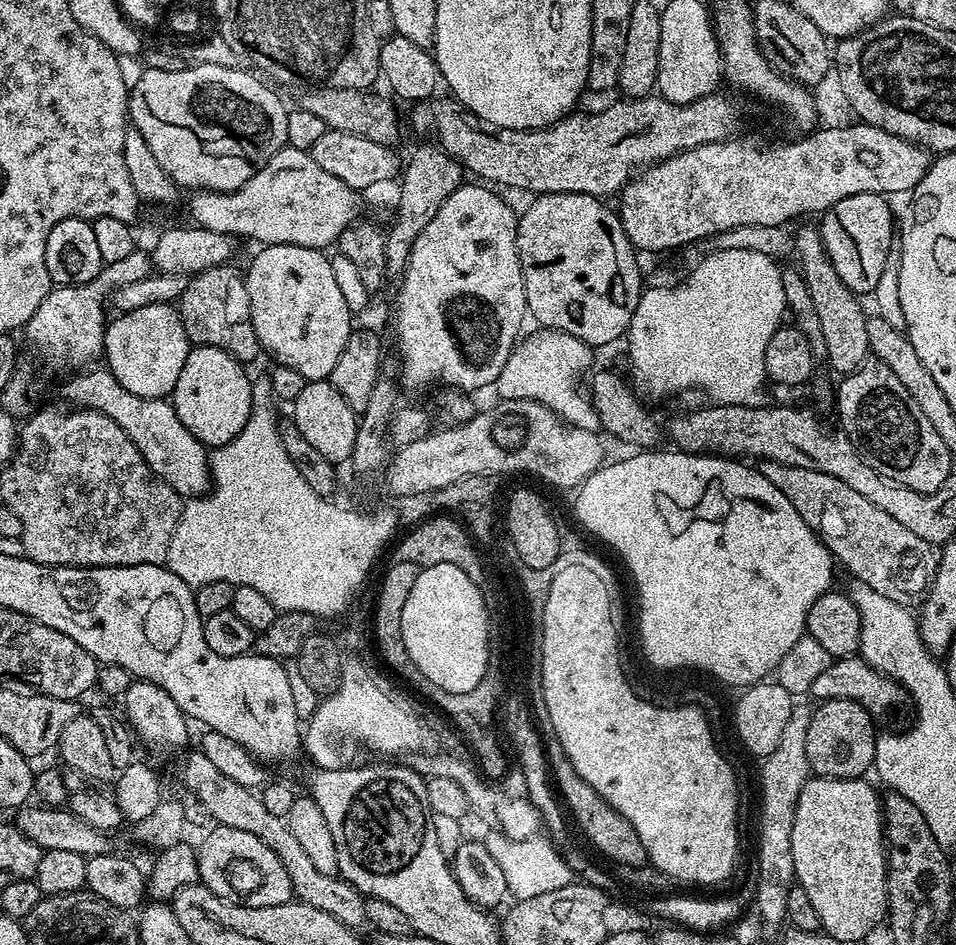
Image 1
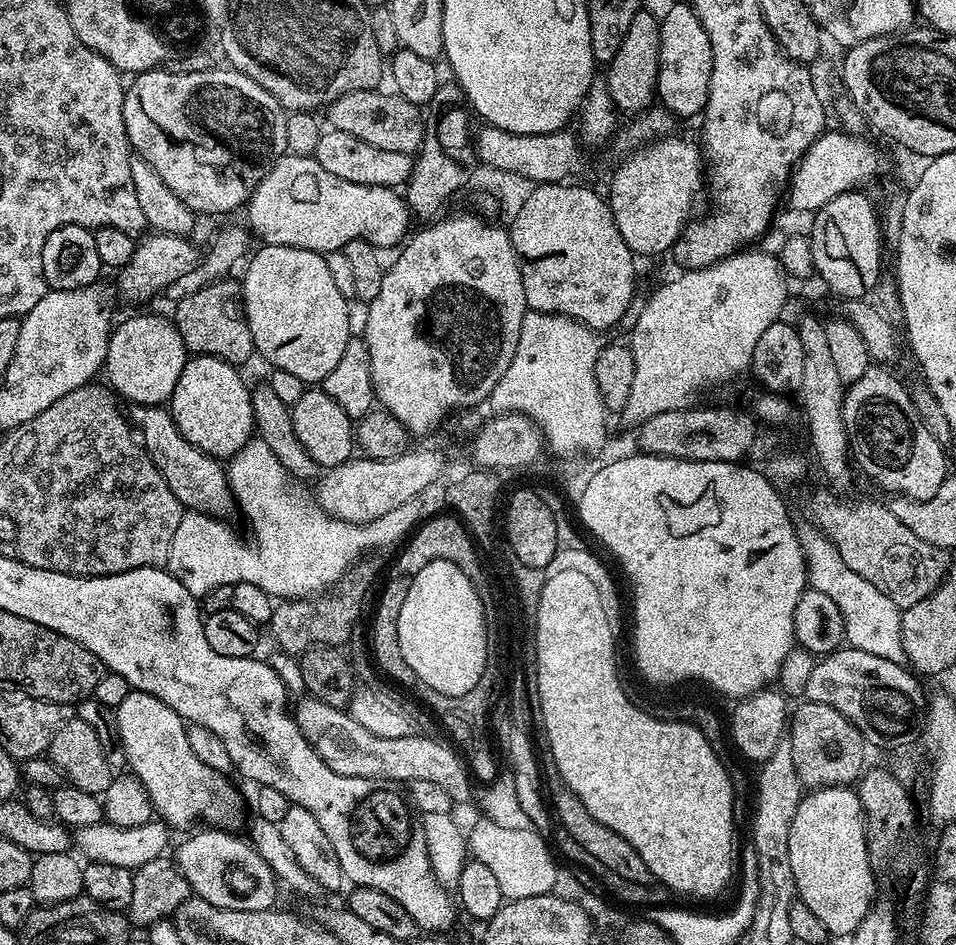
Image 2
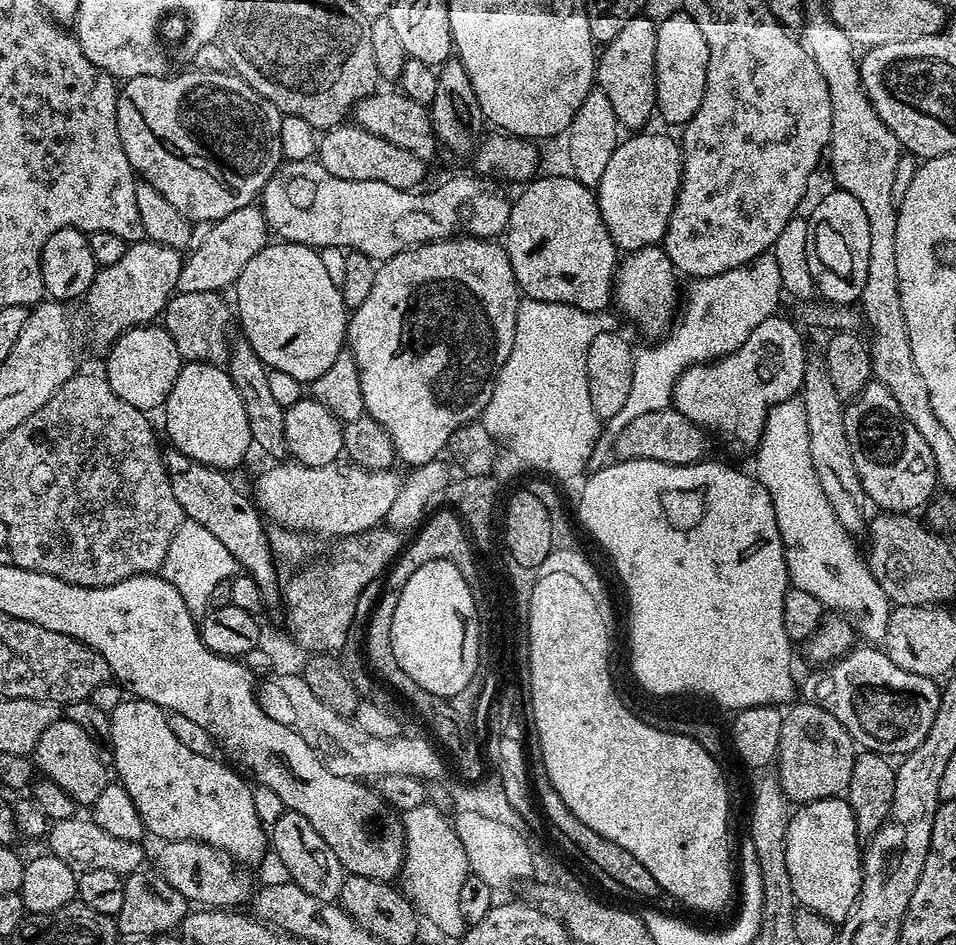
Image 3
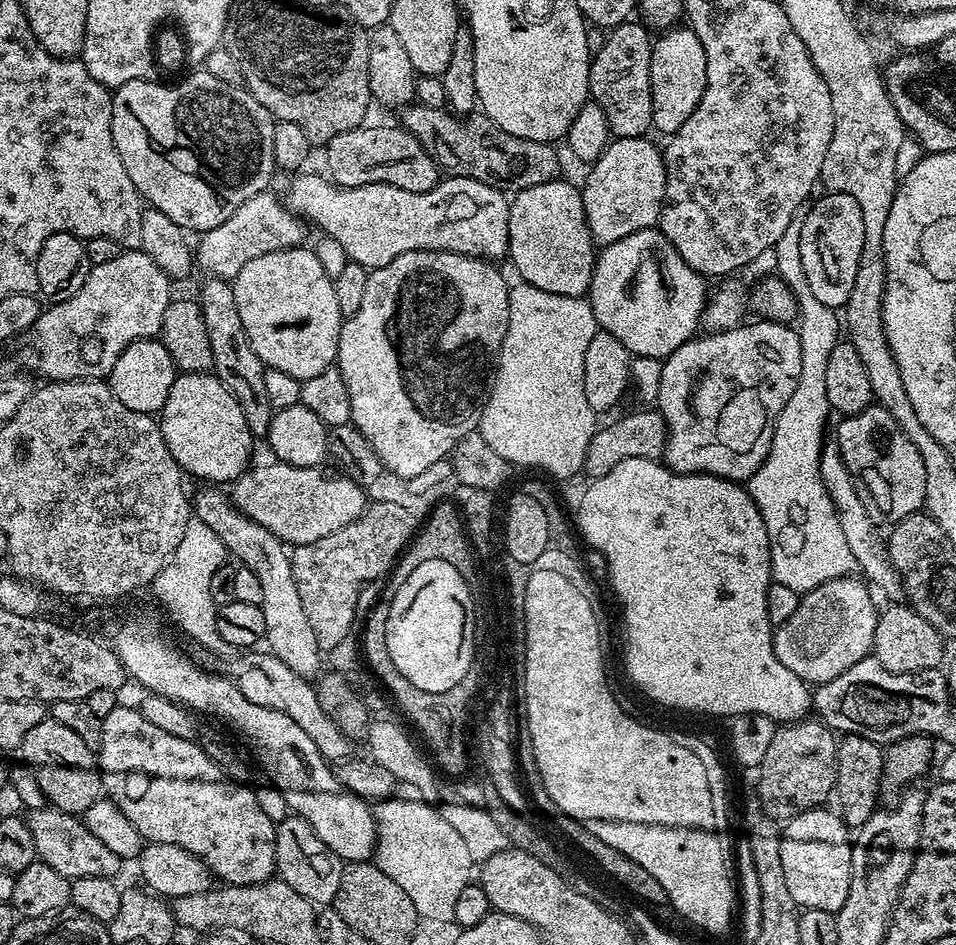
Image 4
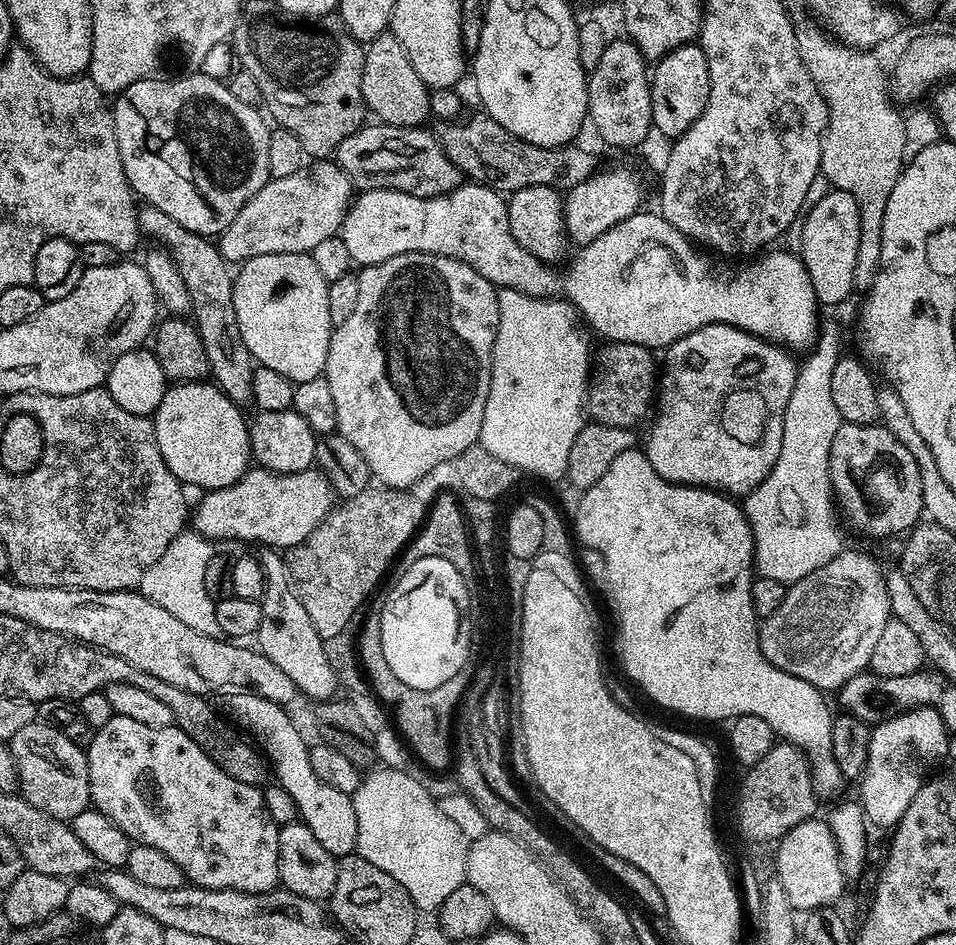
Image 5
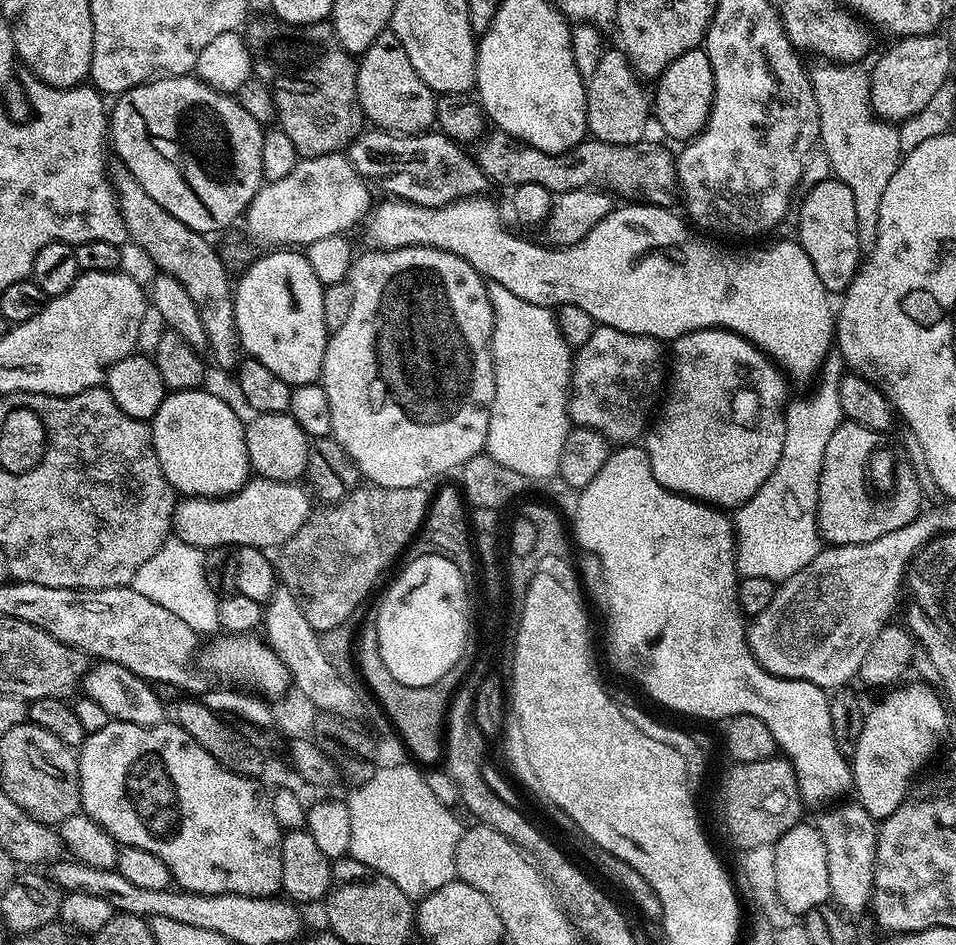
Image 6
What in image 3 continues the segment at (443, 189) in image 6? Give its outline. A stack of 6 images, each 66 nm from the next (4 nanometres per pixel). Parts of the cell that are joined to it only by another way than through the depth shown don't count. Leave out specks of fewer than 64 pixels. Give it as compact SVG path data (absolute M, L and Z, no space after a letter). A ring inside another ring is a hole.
M345 122L338 128L329 128L318 140L318 163L330 174L354 182L386 182L386 186L407 188L420 186L424 180L425 161L415 153L392 145L390 141L360 128L355 122Z

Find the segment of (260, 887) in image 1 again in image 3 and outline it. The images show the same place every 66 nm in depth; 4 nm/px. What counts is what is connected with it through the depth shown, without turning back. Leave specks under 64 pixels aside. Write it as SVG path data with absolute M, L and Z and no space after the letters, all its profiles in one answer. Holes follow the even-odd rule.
M169 840L159 846L161 848L156 856L155 871L193 905L236 910L251 901L254 895L252 876L248 873L251 871L235 863L226 853L198 840Z

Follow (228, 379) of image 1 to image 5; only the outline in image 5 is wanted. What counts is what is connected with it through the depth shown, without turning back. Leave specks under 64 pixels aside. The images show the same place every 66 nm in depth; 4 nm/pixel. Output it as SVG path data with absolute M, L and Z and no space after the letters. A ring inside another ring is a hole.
M212 382L173 383L164 393L152 425L166 466L185 486L211 490L243 478L250 467L249 421L241 409Z

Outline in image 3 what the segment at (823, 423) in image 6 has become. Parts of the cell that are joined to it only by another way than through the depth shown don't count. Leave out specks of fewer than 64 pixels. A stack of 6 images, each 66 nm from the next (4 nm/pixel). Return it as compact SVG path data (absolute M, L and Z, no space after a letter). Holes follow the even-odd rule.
M784 400L768 411L768 416L764 419L764 433L754 455L754 476L766 490L774 506L774 518L778 522L778 534L784 543L784 557L791 587L806 590L806 594L814 594L814 598L818 598L829 609L846 614L855 631L865 636L865 641L883 641L893 605L888 604L889 593L884 591L883 583L874 578L865 557L856 553L856 548L852 545L853 537L836 521L830 502L826 502L826 494L822 494L818 474L814 474L814 461L810 459L810 426L807 425L803 400L799 404L787 404Z

